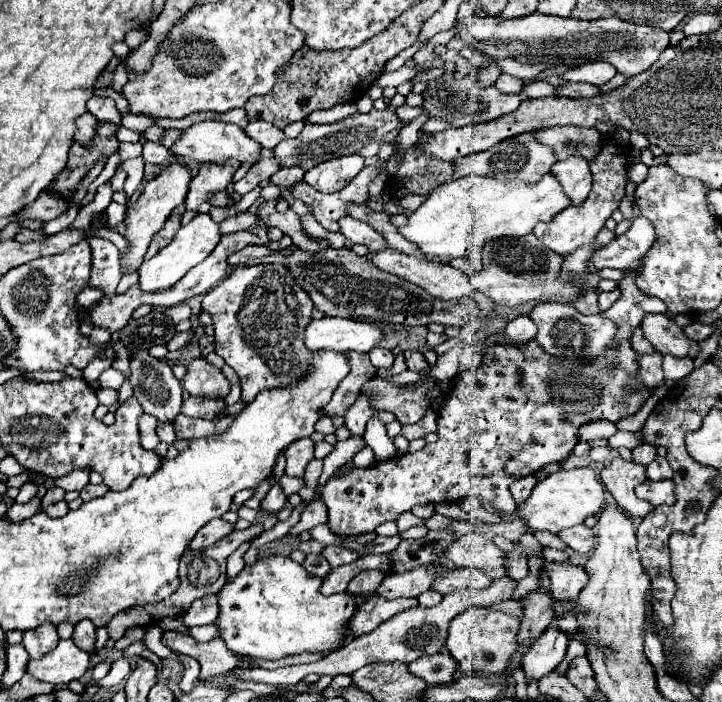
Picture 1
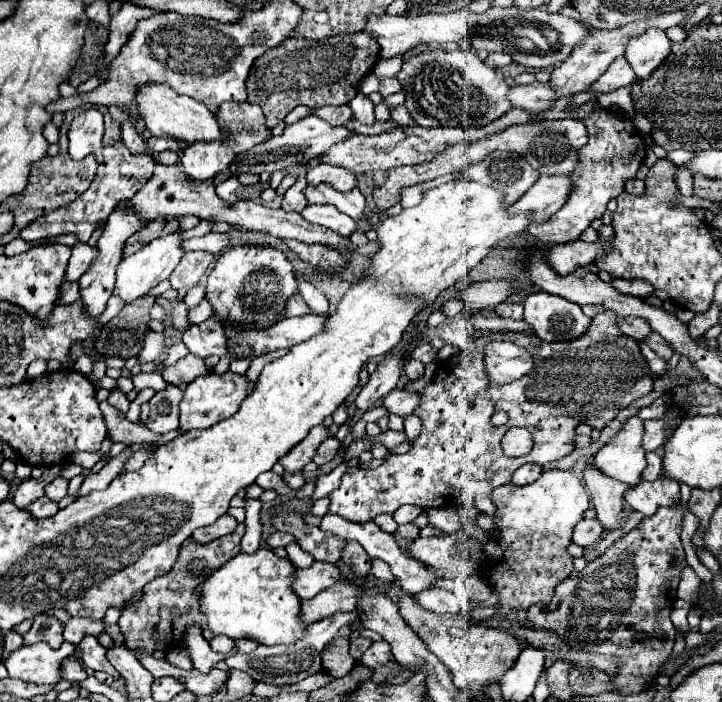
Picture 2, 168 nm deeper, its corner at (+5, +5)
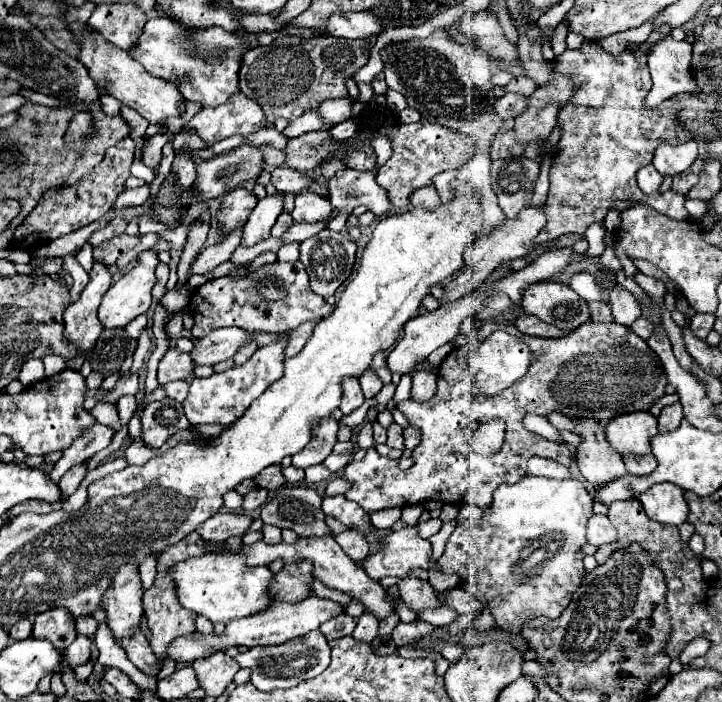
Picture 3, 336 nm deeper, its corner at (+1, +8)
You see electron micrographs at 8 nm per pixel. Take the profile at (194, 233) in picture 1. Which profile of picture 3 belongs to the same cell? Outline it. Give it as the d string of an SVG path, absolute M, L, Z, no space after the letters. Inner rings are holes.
M146 249L136 257L134 267L124 273L106 293L102 299L102 305L98 309L98 317L102 321L104 327L124 327L128 325L134 317L138 317L140 313L150 309L152 303L152 287L156 285L156 267L158 267L160 259L158 259L158 251L154 249Z

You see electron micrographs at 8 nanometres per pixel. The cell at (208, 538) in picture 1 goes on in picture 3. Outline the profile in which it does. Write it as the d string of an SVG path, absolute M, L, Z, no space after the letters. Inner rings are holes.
M216 513L208 521L200 523L196 531L206 541L226 541L232 535L244 535L248 525L252 523L250 515L244 513Z

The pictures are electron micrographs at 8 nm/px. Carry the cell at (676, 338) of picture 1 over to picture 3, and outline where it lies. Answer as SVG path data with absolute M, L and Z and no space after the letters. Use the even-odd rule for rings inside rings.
M614 283L608 285L608 297L610 297L610 307L616 323L630 327L636 321L636 317L640 317L640 307L630 291L624 291Z

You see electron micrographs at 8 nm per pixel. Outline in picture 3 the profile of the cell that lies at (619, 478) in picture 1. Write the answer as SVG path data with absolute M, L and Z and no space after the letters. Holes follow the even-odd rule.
M634 411L612 419L606 427L608 443L614 451L646 455L652 449L652 437L658 433L656 417L648 411Z

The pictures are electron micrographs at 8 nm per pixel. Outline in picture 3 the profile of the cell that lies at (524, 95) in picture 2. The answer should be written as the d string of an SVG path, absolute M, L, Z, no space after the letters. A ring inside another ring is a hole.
M506 93L504 97L500 97L496 101L496 113L502 119L518 117L518 115L524 113L524 109L528 109L528 97L522 97L522 95L516 95L516 93Z

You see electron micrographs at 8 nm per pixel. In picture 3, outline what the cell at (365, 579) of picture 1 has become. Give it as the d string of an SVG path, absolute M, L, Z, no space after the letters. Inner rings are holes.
M344 531L344 533L334 535L334 539L352 561L362 563L366 559L366 555L370 555L370 545L366 543L366 539L358 531Z

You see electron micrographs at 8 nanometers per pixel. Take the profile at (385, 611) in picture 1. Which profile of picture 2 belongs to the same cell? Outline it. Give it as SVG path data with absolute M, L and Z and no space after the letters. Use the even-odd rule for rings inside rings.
M350 612L350 614L334 614L332 618L324 618L320 622L314 622L312 626L308 626L304 630L304 636L294 642L294 644L276 644L276 646L258 646L254 652L250 654L236 654L236 656L226 656L226 664L230 668L236 670L244 670L248 672L256 682L266 682L266 684L274 684L274 686L292 686L298 684L300 680L314 676L322 670L320 664L320 652L324 650L324 646L334 638L336 630L340 630L340 626L354 626L354 622L360 620L358 612Z

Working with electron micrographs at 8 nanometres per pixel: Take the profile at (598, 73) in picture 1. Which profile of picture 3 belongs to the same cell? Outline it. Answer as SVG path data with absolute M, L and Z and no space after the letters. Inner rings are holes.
M520 75L514 77L506 86L506 92L513 92L525 97L530 97L532 93L536 90L535 83L526 77L525 75Z

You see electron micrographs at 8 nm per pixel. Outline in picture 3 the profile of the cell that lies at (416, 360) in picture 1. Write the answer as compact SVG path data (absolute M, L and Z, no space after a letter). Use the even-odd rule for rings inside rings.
M428 371L412 373L412 399L426 401L436 393L436 375Z

